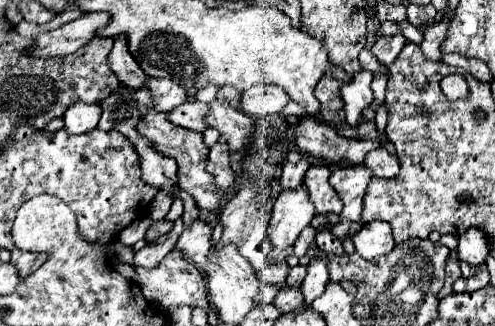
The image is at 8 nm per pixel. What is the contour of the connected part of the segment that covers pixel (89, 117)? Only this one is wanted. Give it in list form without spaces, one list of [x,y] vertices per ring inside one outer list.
[[[76,102],[64,114],[64,122],[66,122],[64,130],[68,130],[68,134],[84,134],[84,132],[90,132],[90,130],[94,130],[98,126],[100,116],[102,116],[100,104]]]

